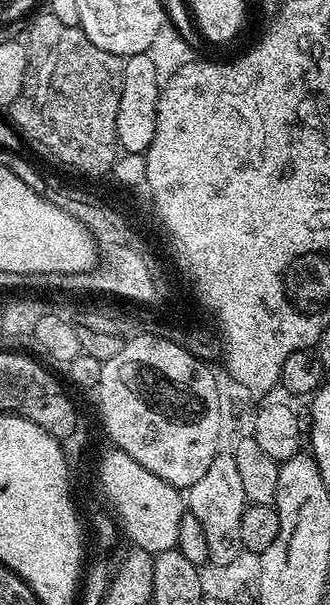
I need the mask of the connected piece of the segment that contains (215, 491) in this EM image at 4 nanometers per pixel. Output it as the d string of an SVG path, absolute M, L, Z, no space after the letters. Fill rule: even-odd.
M226 449L219 450L204 477L189 487L184 499L188 504L188 514L198 518L204 528L209 562L216 566L231 564L244 549L240 541L240 517L244 517L244 509L248 506L234 454Z

